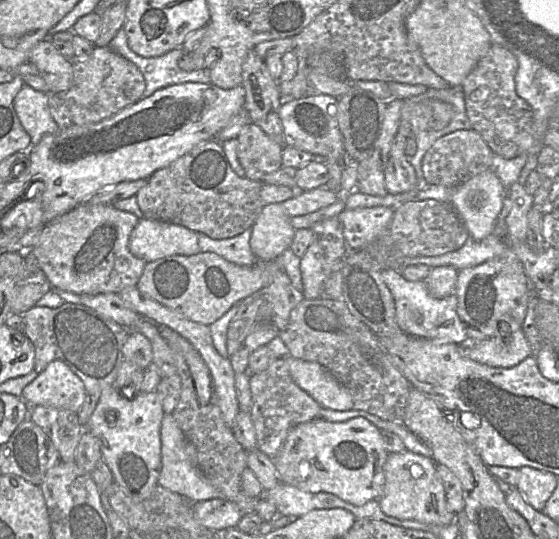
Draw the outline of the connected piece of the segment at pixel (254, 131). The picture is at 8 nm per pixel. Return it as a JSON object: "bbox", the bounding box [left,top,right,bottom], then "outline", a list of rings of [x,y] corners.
{"bbox":[237,122,283,182],"outline":[[[253,122],[242,129],[237,141],[237,156],[246,178],[262,182],[265,176],[283,167],[283,146]]]}

